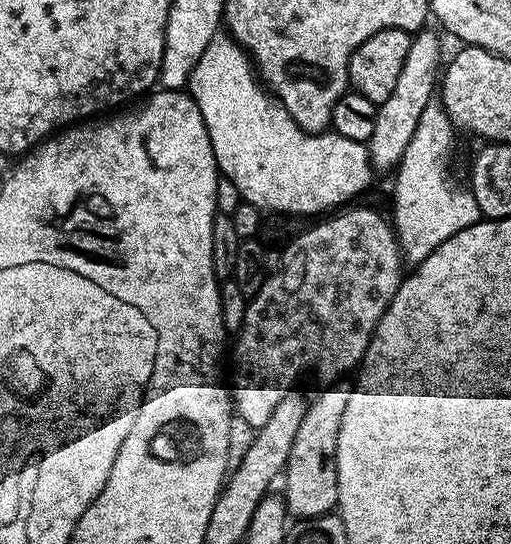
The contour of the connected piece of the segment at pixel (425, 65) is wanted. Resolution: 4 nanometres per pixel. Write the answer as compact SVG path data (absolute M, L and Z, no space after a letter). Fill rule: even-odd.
M422 30L413 36L411 50L407 50L407 59L403 62L399 79L395 81L395 90L391 90L391 98L377 105L375 131L367 142L369 163L374 169L396 169L403 158L403 150L407 150L407 142L411 142L411 134L415 134L415 126L419 126L419 114L423 114L434 97L443 59L441 60L441 40L429 31Z

